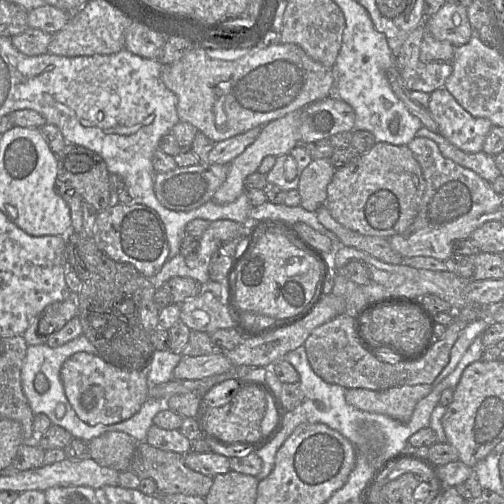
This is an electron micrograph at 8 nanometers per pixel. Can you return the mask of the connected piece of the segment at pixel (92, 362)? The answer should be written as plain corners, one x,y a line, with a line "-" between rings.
77,352
61,368
65,395
77,416
89,425
115,424
137,413
148,399
148,367
140,371
123,371
87,352

